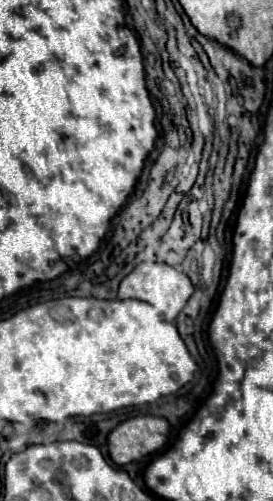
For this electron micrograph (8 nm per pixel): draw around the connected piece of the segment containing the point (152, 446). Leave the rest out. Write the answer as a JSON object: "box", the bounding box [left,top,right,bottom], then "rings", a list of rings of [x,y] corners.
{"box":[108,417,168,465],"rings":[[[132,417],[108,433],[108,453],[116,465],[138,461],[164,447],[168,421],[162,417]]]}

